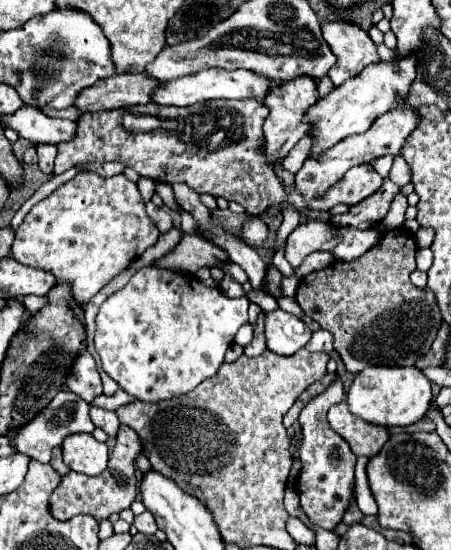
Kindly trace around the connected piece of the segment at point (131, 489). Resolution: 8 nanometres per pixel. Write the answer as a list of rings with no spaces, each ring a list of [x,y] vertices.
[[[127,425],[119,427],[117,433],[117,443],[113,451],[109,453],[109,463],[105,471],[97,477],[85,477],[75,471],[69,471],[67,475],[61,477],[61,483],[53,491],[49,499],[49,513],[57,521],[67,521],[75,515],[91,515],[97,521],[107,519],[111,513],[121,513],[123,509],[131,507],[137,495],[137,473],[135,473],[135,459],[141,453],[141,441],[133,429]]]

